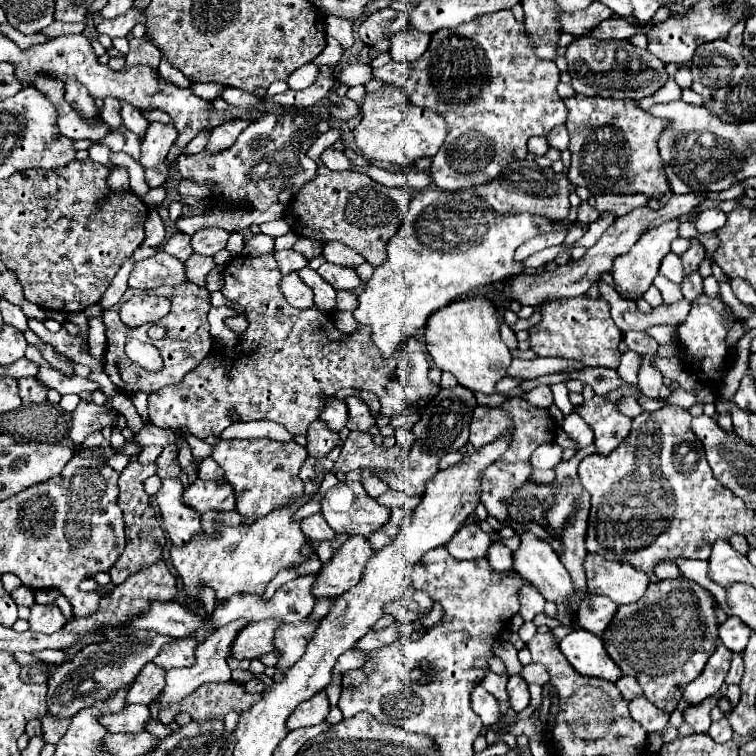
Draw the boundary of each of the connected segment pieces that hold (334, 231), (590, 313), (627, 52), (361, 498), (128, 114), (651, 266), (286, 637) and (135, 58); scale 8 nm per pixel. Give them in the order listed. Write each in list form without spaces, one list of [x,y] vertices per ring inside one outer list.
[[[319,167],[315,179],[307,181],[289,201],[283,219],[293,233],[319,243],[339,241],[361,253],[373,267],[379,267],[385,263],[385,245],[403,225],[409,201],[411,195],[405,189],[385,187],[369,175]]]
[[[587,295],[573,299],[547,301],[541,309],[541,323],[529,329],[529,347],[539,357],[561,357],[585,363],[587,367],[619,367],[621,353],[617,351],[623,333],[609,315],[609,303],[603,297],[591,299]]]
[[[577,37],[565,53],[571,73],[571,85],[579,95],[611,97],[611,99],[643,99],[651,97],[665,85],[665,65],[647,49],[637,49],[629,41],[599,41],[593,37]]]
[[[343,481],[337,487],[329,489],[323,495],[321,505],[323,505],[321,513],[325,515],[327,523],[335,529],[335,533],[347,533],[347,535],[357,535],[359,533],[359,535],[367,537],[373,531],[381,529],[389,521],[389,513],[391,513],[387,507],[379,505],[373,497],[369,497],[359,481]]]
[[[123,103],[121,115],[123,115],[123,127],[133,131],[139,139],[143,139],[145,137],[145,129],[149,127],[149,121],[141,115],[141,111],[137,107],[131,107],[129,103]]]
[[[671,219],[651,231],[647,231],[645,235],[641,235],[641,239],[633,245],[633,249],[625,255],[619,255],[619,259],[615,259],[613,263],[613,269],[611,269],[611,275],[613,275],[613,281],[617,285],[617,293],[623,297],[623,299],[639,299],[643,297],[643,293],[651,287],[657,271],[659,271],[659,263],[661,259],[669,253],[669,245],[671,241],[677,237],[677,227],[679,227],[679,221]]]
[[[305,619],[303,623],[285,623],[283,627],[279,627],[279,631],[275,631],[275,647],[281,653],[281,659],[277,665],[279,671],[289,669],[303,655],[315,629],[317,629],[317,623],[311,623],[309,619]]]
[[[131,39],[129,41],[129,53],[125,55],[125,67],[135,67],[135,65],[149,65],[151,69],[157,71],[159,67],[159,51],[145,39]]]

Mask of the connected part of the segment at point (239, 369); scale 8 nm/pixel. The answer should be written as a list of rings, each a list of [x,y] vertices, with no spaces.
[[[273,253],[259,257],[233,257],[231,263],[227,263],[227,267],[223,269],[223,277],[225,283],[221,293],[247,309],[249,327],[245,331],[245,337],[239,339],[235,347],[225,349],[221,355],[209,355],[209,359],[203,359],[203,363],[195,367],[191,375],[185,375],[181,383],[171,387],[167,385],[151,393],[149,421],[153,425],[167,429],[187,427],[195,437],[205,439],[209,435],[219,435],[225,427],[231,425],[229,411],[233,409],[243,421],[271,419],[275,423],[281,423],[291,435],[305,435],[307,425],[319,419],[319,409],[323,405],[319,393],[335,395],[343,387],[365,389],[379,397],[381,411],[385,415],[397,417],[405,409],[405,403],[417,401],[419,397],[435,395],[439,391],[439,385],[433,385],[427,377],[429,363],[423,353],[423,345],[417,339],[409,339],[407,343],[403,343],[395,359],[383,359],[379,351],[375,351],[375,343],[371,343],[371,335],[367,335],[367,329],[359,329],[353,335],[343,335],[335,329],[331,313],[323,313],[315,307],[307,311],[291,307],[279,291],[281,271]]]

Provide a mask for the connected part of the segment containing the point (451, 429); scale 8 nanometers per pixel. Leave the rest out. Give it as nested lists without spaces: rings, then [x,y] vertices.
[[[457,385],[453,389],[441,389],[431,399],[431,403],[425,409],[421,409],[421,419],[413,427],[415,445],[407,453],[407,469],[399,469],[399,473],[381,473],[379,471],[377,477],[381,481],[385,481],[389,485],[389,489],[403,491],[409,497],[421,499],[425,493],[425,481],[431,479],[439,471],[439,467],[437,467],[439,459],[449,451],[459,451],[467,443],[471,411],[475,409],[475,405],[477,405],[475,395],[461,385]]]

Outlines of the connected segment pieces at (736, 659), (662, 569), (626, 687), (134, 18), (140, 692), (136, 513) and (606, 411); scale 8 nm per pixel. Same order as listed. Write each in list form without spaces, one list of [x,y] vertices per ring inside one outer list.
[[[739,653],[733,655],[733,661],[731,661],[731,667],[729,667],[729,673],[725,677],[725,683],[739,683],[743,677],[743,659],[739,657]]]
[[[659,561],[659,563],[655,565],[655,575],[657,575],[659,579],[675,579],[675,577],[681,577],[681,571],[679,571],[679,567],[677,567],[675,563],[671,563],[671,561]]]
[[[621,677],[619,679],[619,683],[615,683],[617,685],[617,689],[621,691],[621,695],[623,695],[623,699],[629,703],[629,701],[633,701],[635,699],[635,695],[639,697],[639,695],[643,695],[643,691],[641,691],[641,687],[639,687],[639,683],[635,681],[635,679],[631,679],[631,677]]]
[[[131,7],[129,13],[121,15],[121,17],[115,17],[115,19],[111,19],[111,21],[107,21],[107,19],[101,21],[101,23],[97,25],[97,33],[105,33],[105,35],[109,35],[111,39],[115,39],[115,37],[125,37],[137,23],[143,23],[143,25],[145,25],[145,15],[139,13],[135,7]]]
[[[147,663],[143,671],[139,671],[133,687],[125,695],[125,703],[139,703],[139,705],[149,705],[155,695],[165,687],[165,671],[155,667],[155,663]]]
[[[131,461],[121,477],[119,477],[119,497],[117,497],[117,503],[123,511],[123,519],[125,519],[125,535],[127,535],[127,545],[125,545],[125,551],[123,555],[119,557],[119,561],[115,563],[115,567],[109,569],[109,575],[111,575],[111,583],[113,585],[121,585],[127,575],[133,575],[133,573],[139,573],[143,567],[149,567],[153,563],[157,563],[161,559],[161,553],[163,553],[163,545],[165,545],[165,533],[163,529],[159,527],[159,521],[157,521],[157,515],[155,515],[155,509],[151,505],[151,497],[143,491],[143,481],[151,475],[157,473],[157,465],[151,463],[151,465],[141,465],[137,461]]]
[[[599,395],[585,401],[579,409],[575,409],[575,413],[579,413],[595,431],[595,445],[603,455],[611,453],[631,431],[631,417],[621,415],[617,403]]]

